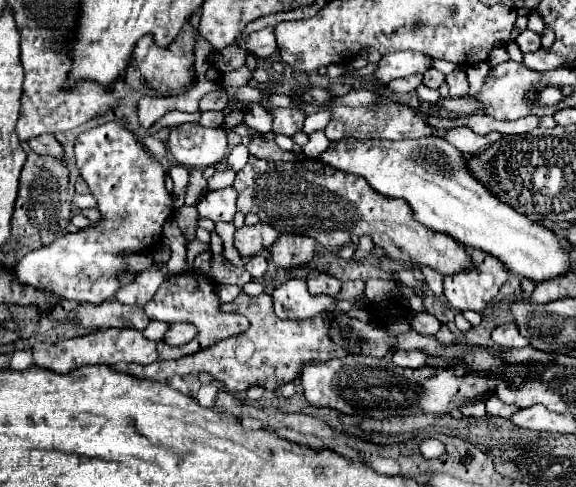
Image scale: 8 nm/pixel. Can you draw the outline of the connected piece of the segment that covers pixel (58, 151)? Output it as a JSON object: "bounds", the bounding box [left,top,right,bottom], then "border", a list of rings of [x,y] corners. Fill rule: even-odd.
{"bounds":[28,135,64,157],"border":[[[40,135],[28,141],[30,149],[36,151],[38,155],[48,155],[48,157],[62,157],[64,149],[62,145],[54,139],[54,135]]]}

